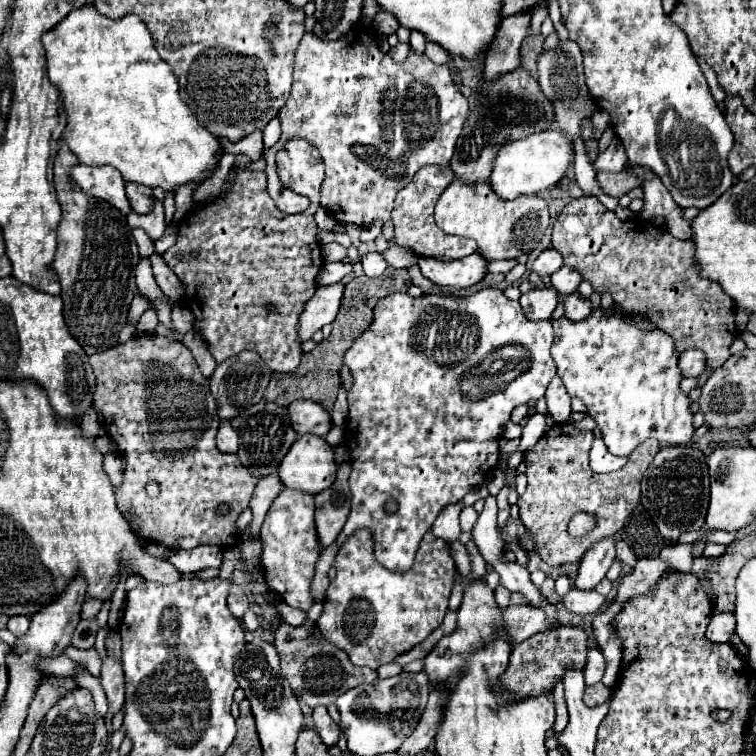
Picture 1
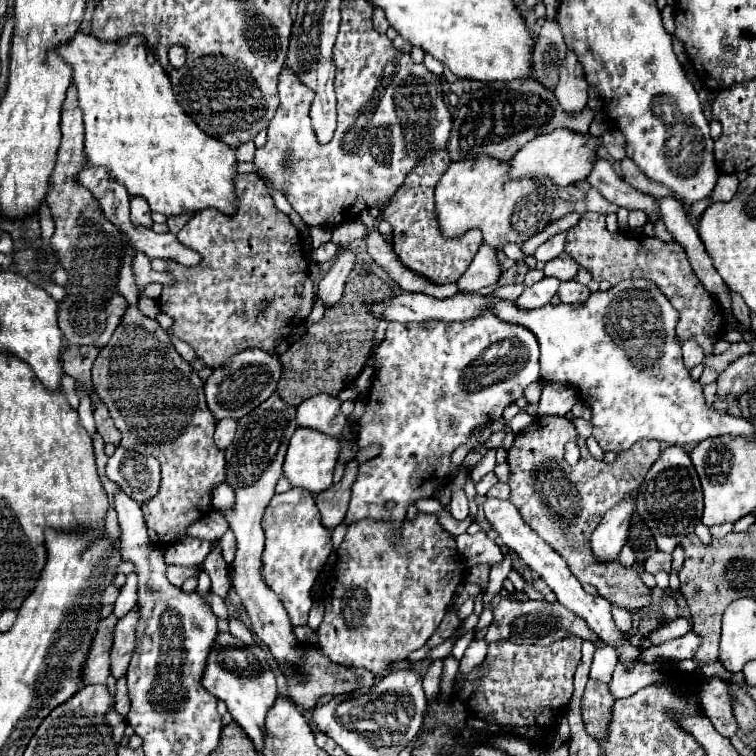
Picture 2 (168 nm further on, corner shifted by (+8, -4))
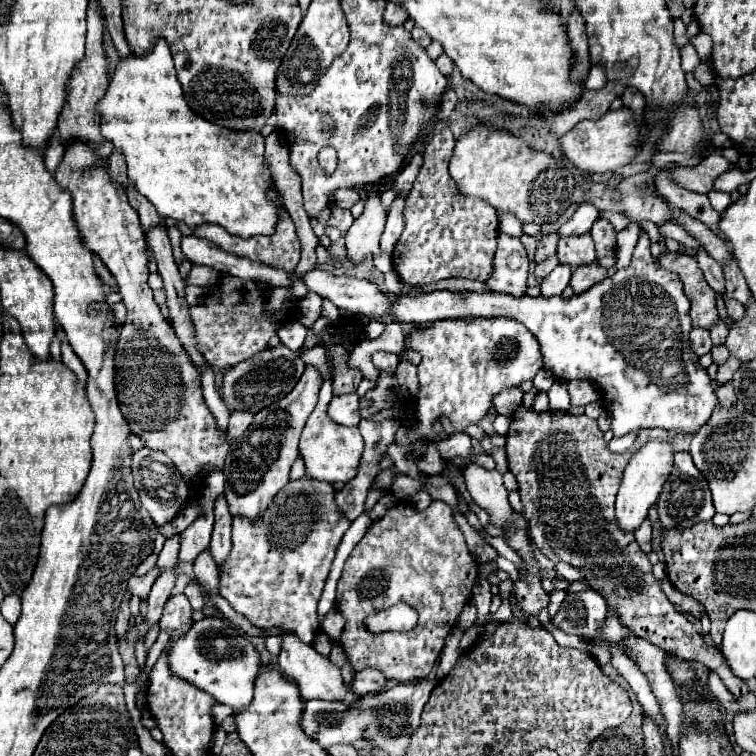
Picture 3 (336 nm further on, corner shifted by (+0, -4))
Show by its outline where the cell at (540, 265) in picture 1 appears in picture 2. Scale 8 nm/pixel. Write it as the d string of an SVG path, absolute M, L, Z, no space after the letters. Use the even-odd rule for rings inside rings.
M556 233L554 237L550 237L546 243L542 243L534 257L540 261L540 263L546 263L546 261L552 261L554 257L558 257L562 251L564 251L564 243L566 243L566 233Z

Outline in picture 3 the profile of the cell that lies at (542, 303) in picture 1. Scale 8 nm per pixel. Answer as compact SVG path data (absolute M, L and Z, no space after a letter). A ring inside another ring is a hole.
M558 265L550 275L544 277L544 281L542 281L542 285L540 285L540 295L544 295L544 297L560 295L560 293L568 287L570 275L572 275L572 269L570 269L570 267Z

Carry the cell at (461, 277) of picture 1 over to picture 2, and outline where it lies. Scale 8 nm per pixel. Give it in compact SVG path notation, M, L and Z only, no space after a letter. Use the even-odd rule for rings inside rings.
M482 243L480 251L476 253L470 267L466 269L464 277L458 279L460 291L474 293L474 291L480 291L484 287L490 287L490 285L498 283L498 279L502 275L502 267L498 263L496 253L498 251L494 247L490 247L488 243Z

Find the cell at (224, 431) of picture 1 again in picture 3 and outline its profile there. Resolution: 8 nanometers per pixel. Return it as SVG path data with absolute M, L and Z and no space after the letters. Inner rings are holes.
M234 411L230 415L230 421L228 421L228 437L238 439L248 429L248 425L252 423L252 417L254 415L248 411Z

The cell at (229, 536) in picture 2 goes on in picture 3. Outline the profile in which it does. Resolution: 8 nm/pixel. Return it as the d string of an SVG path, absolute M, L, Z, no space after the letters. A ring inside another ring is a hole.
M310 477L290 481L276 495L264 517L260 517L256 523L246 521L246 517L233 517L232 551L226 559L226 565L220 569L220 595L252 625L262 629L284 627L294 631L304 643L312 643L320 629L318 601L330 573L334 553L348 527L350 521L342 513L338 513L338 507L334 503L334 489L330 483L322 483Z

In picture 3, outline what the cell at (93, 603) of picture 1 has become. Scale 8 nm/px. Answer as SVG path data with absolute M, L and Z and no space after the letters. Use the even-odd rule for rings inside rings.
M152 569L150 573L146 573L146 575L142 575L142 577L132 577L132 579L128 581L128 589L132 591L132 595L146 597L146 595L150 593L156 577L158 577L158 569Z

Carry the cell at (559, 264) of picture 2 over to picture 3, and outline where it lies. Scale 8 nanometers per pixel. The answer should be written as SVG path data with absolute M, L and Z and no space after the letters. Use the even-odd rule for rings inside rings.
M588 235L560 239L556 257L558 257L558 261L560 261L562 265L570 265L570 267L590 265L590 263L596 261L594 243L592 243L592 239L590 239Z

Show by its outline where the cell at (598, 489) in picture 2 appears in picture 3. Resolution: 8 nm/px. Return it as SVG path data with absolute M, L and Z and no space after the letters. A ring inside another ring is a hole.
M520 407L512 417L506 437L508 465L518 481L532 543L552 561L566 561L576 567L588 579L590 587L602 593L608 607L614 609L622 617L622 623L636 635L680 659L700 661L722 679L732 695L740 697L748 693L746 681L734 677L722 651L704 643L696 625L668 601L634 535L624 533L616 525L614 501L630 457L644 441L670 441L670 433L664 429L644 429L628 451L616 455L610 453L602 441L602 431L594 419L560 411L536 413Z

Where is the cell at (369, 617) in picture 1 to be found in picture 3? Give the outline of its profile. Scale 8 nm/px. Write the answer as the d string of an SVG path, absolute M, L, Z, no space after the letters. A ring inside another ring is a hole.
M432 501L426 511L416 511L410 503L400 503L388 509L382 519L368 527L362 541L354 547L338 581L336 609L346 619L338 643L352 669L378 669L394 681L428 677L446 635L470 599L476 577L478 565L466 547L450 505ZM396 603L414 607L418 611L418 625L412 631L368 631L366 617L390 609Z

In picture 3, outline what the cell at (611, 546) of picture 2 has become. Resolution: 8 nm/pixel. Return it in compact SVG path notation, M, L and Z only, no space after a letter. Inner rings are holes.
M650 441L642 449L638 449L634 453L634 457L630 459L630 463L628 463L628 467L624 471L624 479L622 479L618 497L616 497L616 521L618 521L618 527L622 531L634 533L642 525L642 521L646 519L648 509L656 503L656 499L660 495L660 489L662 489L664 481L670 475L672 455L674 455L672 443Z

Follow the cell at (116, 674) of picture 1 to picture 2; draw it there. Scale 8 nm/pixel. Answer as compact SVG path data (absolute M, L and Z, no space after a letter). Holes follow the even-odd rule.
M136 603L134 609L122 617L114 629L114 649L112 649L112 673L116 679L120 679L132 659L134 653L134 641L136 641L136 627L140 621L140 605Z

